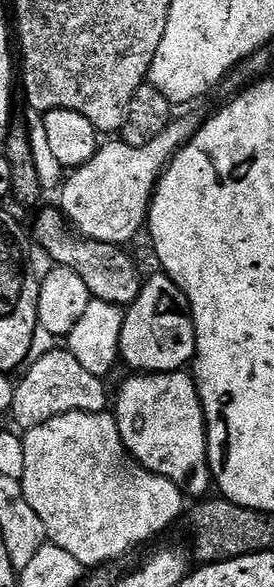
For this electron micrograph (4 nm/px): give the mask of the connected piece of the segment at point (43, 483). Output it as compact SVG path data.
M75 411L54 417L34 429L23 432L26 445L26 473L22 480L26 501L42 517L44 534L54 545L66 549L86 569L120 561L131 547L148 543L160 535L180 515L186 502L180 488L166 477L148 471L126 449L118 433L116 416L99 411Z

